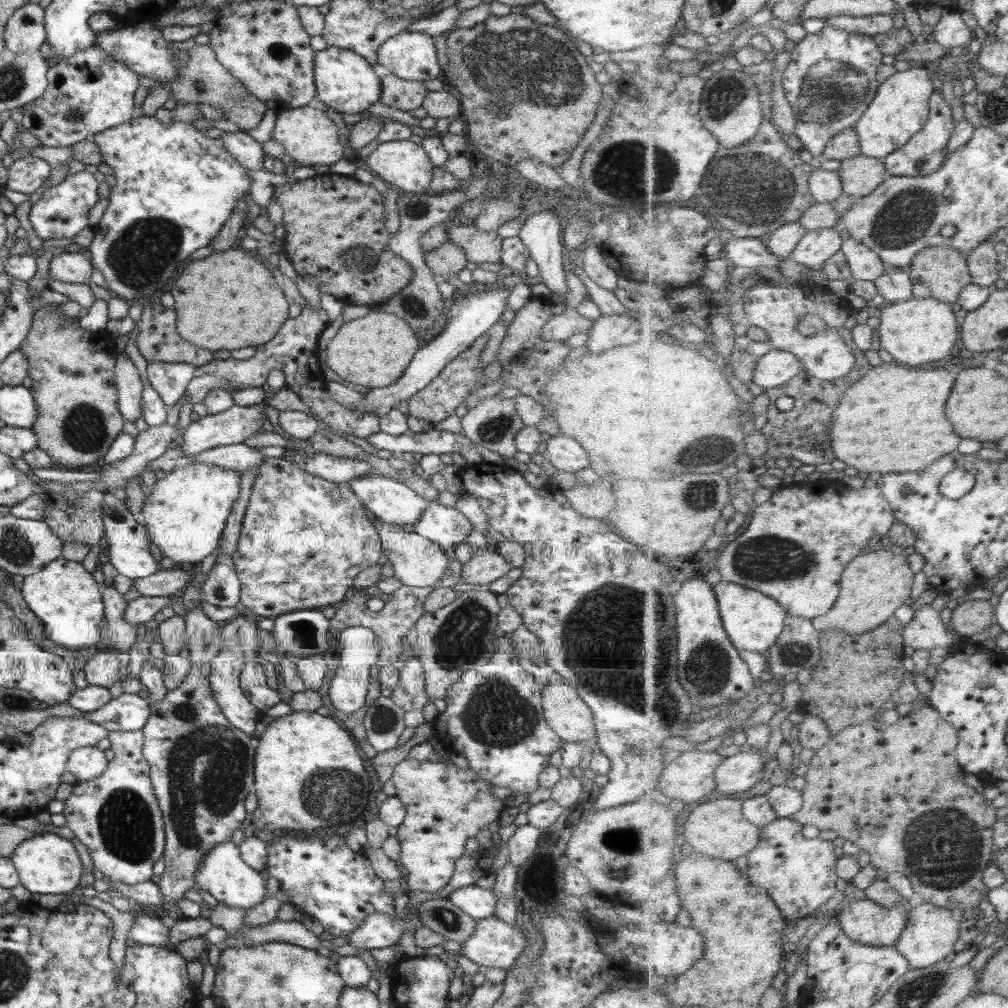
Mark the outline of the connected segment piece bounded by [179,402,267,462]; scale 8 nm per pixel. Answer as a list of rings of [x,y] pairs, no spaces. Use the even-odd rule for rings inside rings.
[[[251,405],[251,406],[230,406],[227,410],[217,414],[207,414],[199,417],[197,421],[190,422],[187,428],[184,429],[182,439],[180,441],[180,450],[182,451],[179,457],[179,462],[183,459],[188,459],[189,456],[197,456],[203,450],[211,450],[215,446],[224,446],[231,444],[243,443],[243,440],[248,436],[255,436],[259,428],[263,426],[265,416],[264,405]]]

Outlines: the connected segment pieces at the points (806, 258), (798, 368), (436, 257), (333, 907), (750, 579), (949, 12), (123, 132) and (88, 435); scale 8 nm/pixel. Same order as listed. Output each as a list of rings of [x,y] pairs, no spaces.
[[[837,228],[807,231],[789,258],[809,268],[824,270],[826,262],[842,250],[843,243]]]
[[[773,348],[758,359],[753,383],[764,390],[777,390],[805,372],[806,367],[795,354]]]
[[[448,240],[435,250],[424,253],[422,259],[438,281],[456,276],[459,270],[463,270],[467,261],[463,251]]]
[[[274,834],[266,837],[268,876],[274,878],[279,885],[279,890],[286,894],[286,900],[294,904],[304,917],[310,916],[317,920],[323,931],[333,937],[347,937],[355,928],[358,928],[368,914],[380,912],[393,915],[393,899],[384,893],[384,881],[377,877],[369,862],[362,854],[351,851],[343,836],[312,837],[287,836]]]
[[[821,480],[816,483],[803,482],[797,486],[791,488],[778,489],[772,493],[769,500],[764,503],[758,504],[751,512],[752,519],[748,524],[746,530],[739,535],[736,539],[733,538],[731,542],[722,550],[721,554],[717,558],[716,566],[718,572],[721,574],[721,580],[727,582],[736,582],[737,584],[751,587],[753,590],[763,592],[765,595],[769,595],[775,601],[779,602],[783,607],[786,607],[786,611],[789,614],[802,616],[805,618],[815,619],[822,617],[833,610],[835,604],[839,600],[839,596],[842,593],[842,578],[843,573],[846,572],[846,566],[850,564],[854,558],[857,558],[869,544],[869,540],[873,536],[883,538],[885,534],[889,534],[891,527],[896,523],[894,515],[894,509],[887,500],[886,495],[878,487],[861,487],[851,488],[845,485],[841,481],[829,481]]]
[[[951,8],[945,9],[931,35],[935,41],[951,50],[957,46],[964,48],[971,44],[973,30],[963,22],[960,10]]]
[[[142,115],[140,117],[132,117],[127,122],[122,122],[117,126],[112,126],[90,136],[89,139],[99,149],[100,162],[107,164],[111,168],[113,178],[115,178],[115,185],[109,189],[108,205],[97,224],[92,228],[92,240],[88,246],[89,256],[91,256],[89,258],[90,263],[101,272],[101,276],[103,276],[103,280],[105,281],[104,288],[111,295],[117,296],[119,299],[123,299],[123,301],[129,303],[139,301],[140,299],[145,300],[146,298],[158,297],[162,289],[161,287],[175,274],[177,266],[183,260],[187,260],[189,254],[193,254],[197,248],[203,248],[203,246],[209,244],[210,240],[219,232],[223,223],[233,212],[237,200],[243,199],[243,196],[247,194],[250,178],[246,175],[245,169],[224,149],[224,144],[220,138],[209,139],[203,133],[194,129],[191,122],[172,120],[163,124],[155,120],[154,116]]]
[[[48,304],[37,308],[31,318],[31,330],[27,332],[18,349],[27,361],[28,379],[33,382],[28,390],[33,397],[36,415],[30,429],[37,440],[37,448],[43,450],[53,463],[79,468],[83,464],[103,459],[111,442],[121,432],[124,418],[116,405],[113,380],[115,354],[106,348],[104,331],[85,331],[75,320],[66,322],[48,311],[47,306]]]

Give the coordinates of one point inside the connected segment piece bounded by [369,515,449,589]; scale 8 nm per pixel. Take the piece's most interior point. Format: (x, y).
(416, 562)

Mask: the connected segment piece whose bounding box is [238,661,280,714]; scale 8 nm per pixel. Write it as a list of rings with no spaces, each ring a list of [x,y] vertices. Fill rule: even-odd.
[[[247,661],[241,669],[239,680],[243,696],[264,714],[271,706],[280,702],[277,691],[267,687],[260,661]]]

